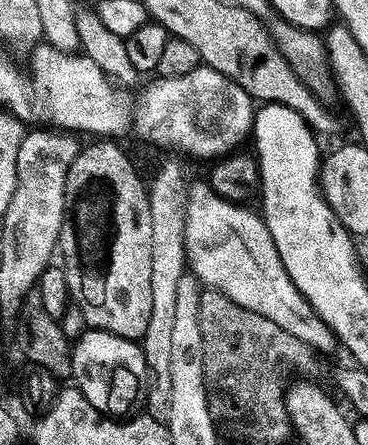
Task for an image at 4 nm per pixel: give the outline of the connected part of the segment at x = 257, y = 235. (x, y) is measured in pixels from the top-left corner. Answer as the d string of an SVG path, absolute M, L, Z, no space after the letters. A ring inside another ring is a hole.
M206 180L188 186L183 208L186 258L202 286L221 291L245 309L275 322L320 354L337 349L339 340L290 281L274 238L260 214L218 195Z

